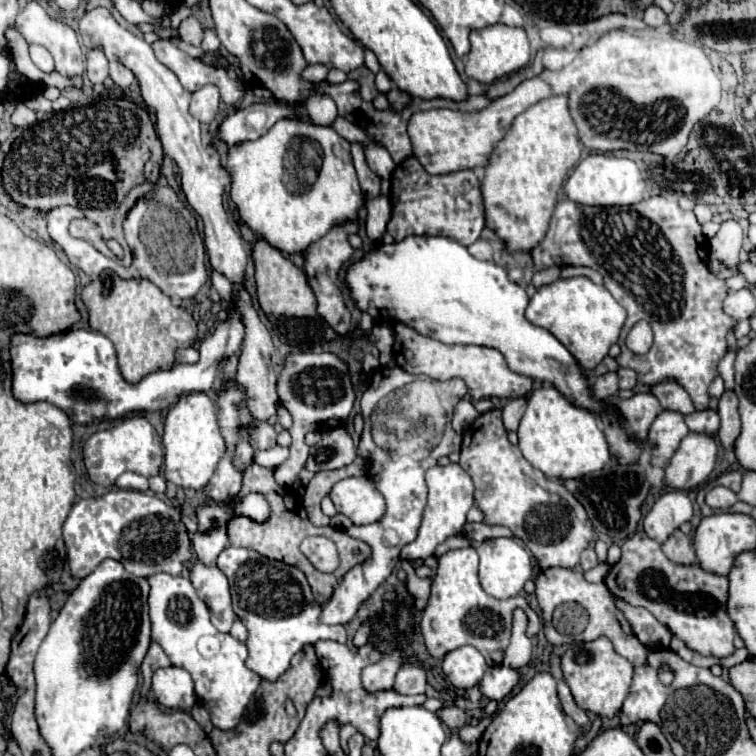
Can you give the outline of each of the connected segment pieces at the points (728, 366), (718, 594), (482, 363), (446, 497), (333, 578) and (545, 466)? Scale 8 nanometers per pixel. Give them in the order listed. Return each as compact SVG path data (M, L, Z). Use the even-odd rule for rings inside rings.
M727 350L723 362L719 362L719 374L725 382L725 390L733 390L735 386L735 378L733 378L733 362L735 362L735 356L731 350Z
M635 532L623 544L621 560L609 570L605 584L611 594L631 606L647 608L691 650L703 656L725 658L735 652L735 622L727 614L727 576L709 574L699 566L675 566L661 550L661 544L647 538L645 532Z
M395 324L395 344L393 358L409 374L425 374L433 380L461 378L473 398L521 398L529 396L533 380L509 370L501 352L485 346L449 346L429 336L415 332L405 324Z
M459 464L433 466L427 470L425 480L429 486L429 498L427 498L427 508L423 514L423 522L421 522L417 540L403 546L403 550L401 550L401 558L409 560L409 562L413 562L417 558L429 558L435 552L439 542L443 542L449 536L461 534L467 524L467 512L475 504L473 502L473 480Z
M251 462L251 466L247 466L245 476L243 476L243 488L241 488L239 494L255 492L255 480L257 480L257 490L259 490L261 494L265 494L265 498L267 498L269 504L271 504L271 518L269 518L267 522L263 522L263 524L251 522L249 518L235 518L235 522L231 522L231 526L227 526L229 538L231 538L231 546L245 546L245 548L257 550L259 554L263 554L263 556L267 556L267 558L273 558L273 560L279 560L279 562L285 562L285 564L289 564L289 566L299 568L299 570L307 576L311 588L313 588L315 600L317 600L319 604L325 604L325 602L331 598L337 580L343 578L343 574L345 574L347 570L351 570L355 564L367 560L367 558L371 556L371 548L369 548L365 542L347 536L343 530L337 530L337 528L331 528L331 526L321 526L321 528L311 526L311 522L309 522L303 506L301 506L289 492L283 492L283 490L275 484L273 474L271 474L269 470L261 468L261 466L255 464L255 462ZM307 536L325 536L325 538L329 538L329 540L335 542L335 546L337 546L337 550L339 550L339 556L341 556L341 564L339 564L339 568L337 568L333 574L317 572L317 570L311 566L311 562L301 554L299 544L301 544L301 540L307 538ZM355 550L361 550L359 556L353 554Z
M545 384L533 390L519 424L519 450L547 478L581 478L601 470L609 462L607 440L597 424L597 414L569 402L555 386Z

